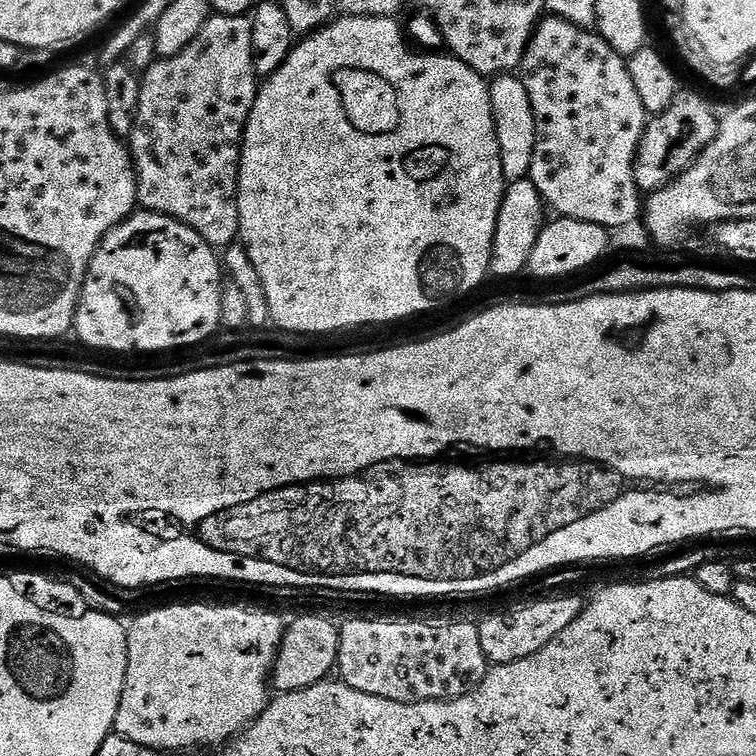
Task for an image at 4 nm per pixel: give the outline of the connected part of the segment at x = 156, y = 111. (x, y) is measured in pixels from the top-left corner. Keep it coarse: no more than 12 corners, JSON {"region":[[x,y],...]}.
{"region":[[214,14],[142,74],[141,209],[223,250],[258,77]]}

